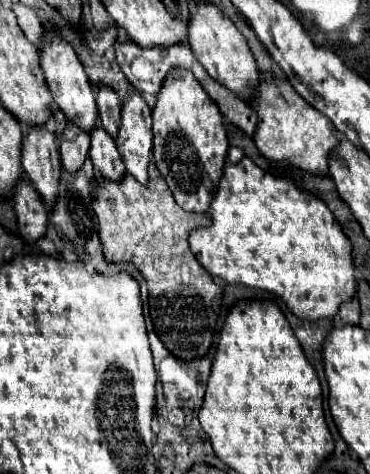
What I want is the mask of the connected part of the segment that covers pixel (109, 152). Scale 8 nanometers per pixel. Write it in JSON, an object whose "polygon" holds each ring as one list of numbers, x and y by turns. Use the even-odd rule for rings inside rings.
{"polygon":[[96,127,92,133,92,147,90,147,90,159,94,163,94,169,104,177,114,183,122,181,126,175,126,167,122,163,122,157,116,149,114,139,102,129]]}

